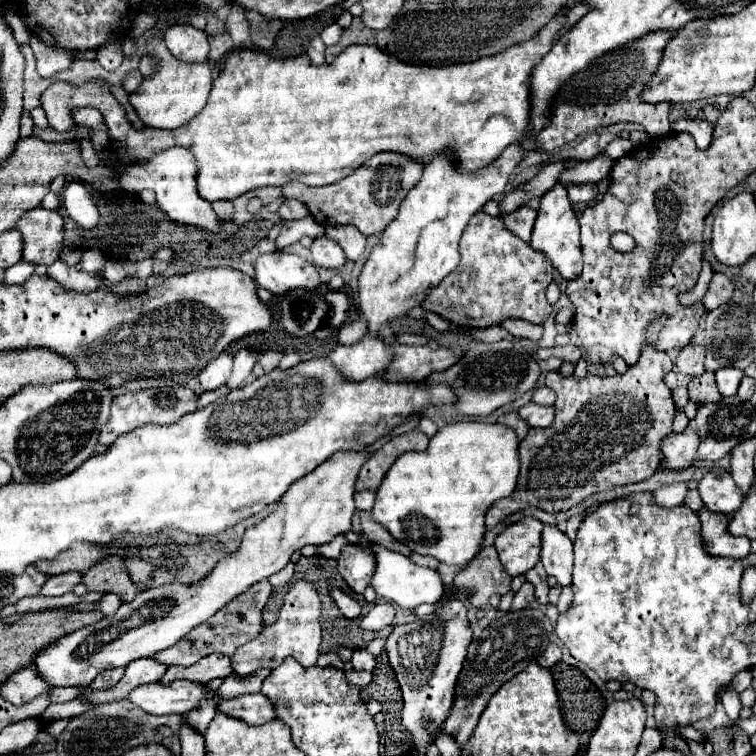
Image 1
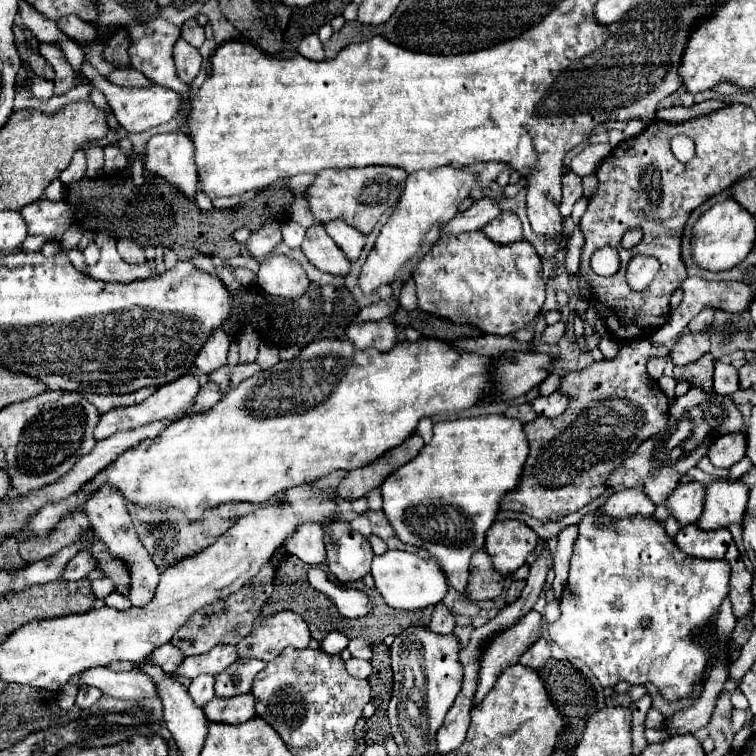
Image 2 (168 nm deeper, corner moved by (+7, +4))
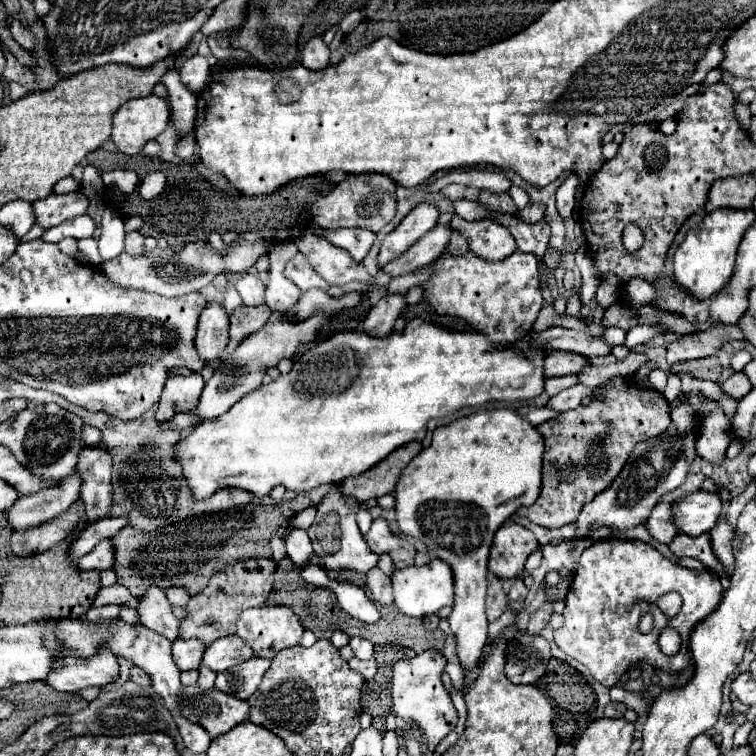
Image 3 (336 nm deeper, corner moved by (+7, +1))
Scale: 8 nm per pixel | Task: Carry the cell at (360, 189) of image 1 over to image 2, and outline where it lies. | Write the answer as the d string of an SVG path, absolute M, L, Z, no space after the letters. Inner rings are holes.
M384 165L358 167L358 169L326 169L316 175L314 183L306 189L304 197L316 221L330 223L340 219L346 221L350 227L358 229L360 233L368 235L376 225L376 221L398 203L406 175L408 173L404 169Z

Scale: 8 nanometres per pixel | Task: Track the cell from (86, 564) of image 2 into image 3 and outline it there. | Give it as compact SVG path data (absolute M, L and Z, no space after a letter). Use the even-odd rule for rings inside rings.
M102 540L102 544L78 560L78 566L82 570L110 570L114 566L114 544L110 544L110 540Z

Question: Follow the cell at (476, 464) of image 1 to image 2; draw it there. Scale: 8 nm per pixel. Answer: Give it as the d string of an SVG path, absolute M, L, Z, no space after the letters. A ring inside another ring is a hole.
M484 415L472 419L438 421L434 425L434 437L424 449L402 469L396 469L380 485L382 491L382 511L386 513L392 529L402 543L422 545L430 555L434 555L446 573L450 585L464 593L468 581L468 565L474 551L484 547L484 537L496 519L500 499L506 491L518 485L522 465L528 457L528 441L518 419L504 415Z

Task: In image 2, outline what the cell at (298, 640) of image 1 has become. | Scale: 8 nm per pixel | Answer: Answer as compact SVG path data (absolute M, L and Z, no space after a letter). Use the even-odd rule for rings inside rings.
M280 611L272 617L256 619L252 633L248 633L238 645L238 657L250 657L260 661L272 661L286 647L306 649L310 643L310 631L306 621L294 611Z

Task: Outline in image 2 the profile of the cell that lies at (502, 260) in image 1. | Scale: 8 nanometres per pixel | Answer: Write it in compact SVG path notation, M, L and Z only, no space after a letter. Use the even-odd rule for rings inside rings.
M480 229L460 235L442 237L430 255L426 255L412 271L416 283L418 305L422 311L428 311L440 318L456 324L472 325L484 333L492 335L510 335L524 325L528 325L544 305L544 279L540 257L528 241L518 241L510 245L498 245L490 241Z

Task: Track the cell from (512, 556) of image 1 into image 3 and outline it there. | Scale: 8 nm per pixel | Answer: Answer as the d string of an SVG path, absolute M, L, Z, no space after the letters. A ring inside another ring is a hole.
M506 522L494 536L488 570L498 578L516 578L524 572L524 562L536 548L536 536L528 528Z

